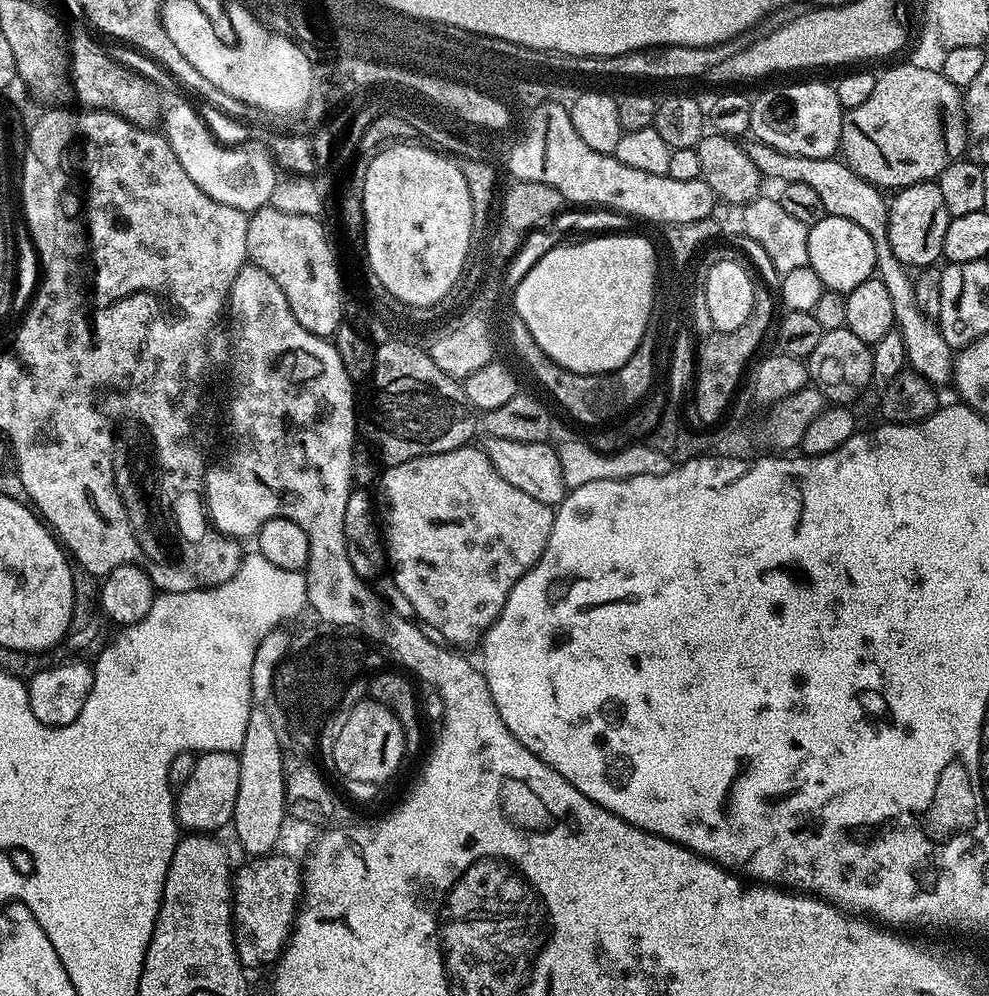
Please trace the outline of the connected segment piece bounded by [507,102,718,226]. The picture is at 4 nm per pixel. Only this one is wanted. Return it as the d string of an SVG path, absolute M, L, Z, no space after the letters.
M537 103L531 109L532 117L524 137L508 152L507 175L511 179L554 186L565 201L580 204L576 206L610 208L625 217L641 216L644 220L667 226L698 222L716 212L716 195L705 180L678 182L678 178L668 175L646 174L644 170L634 170L632 166L618 162L615 154L590 150L590 146L582 142L578 130L574 130L568 108L556 103Z

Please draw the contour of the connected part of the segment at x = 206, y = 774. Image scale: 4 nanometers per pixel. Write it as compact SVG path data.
M201 752L194 762L190 778L175 793L176 818L181 829L192 834L212 834L215 828L228 828L232 823L234 802L238 802L240 758L234 752Z

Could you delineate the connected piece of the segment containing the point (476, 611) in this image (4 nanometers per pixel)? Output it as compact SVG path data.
M465 446L449 452L410 458L410 462L385 467L378 476L378 489L380 488L378 500L382 505L382 535L386 549L386 564L390 569L390 579L396 583L398 590L402 590L402 594L406 594L406 599L410 602L415 619L427 625L433 633L441 632L445 636L443 639L452 646L472 643L475 645L488 631L488 627L498 618L514 582L518 582L518 578L538 562L542 550L546 550L546 542L550 538L550 530L554 526L554 518L556 517L553 505L538 502L538 498L530 498L530 494L518 490L518 486L510 486L510 482L506 482L506 478L502 478L494 470L494 466L483 449L478 446L472 447Z

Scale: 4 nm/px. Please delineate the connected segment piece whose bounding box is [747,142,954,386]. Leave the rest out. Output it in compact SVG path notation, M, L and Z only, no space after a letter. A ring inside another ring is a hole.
M759 142L747 145L750 158L760 171L761 177L772 180L780 180L784 184L790 182L806 182L822 198L822 206L829 216L838 218L850 218L866 234L870 234L870 242L874 242L876 251L875 275L886 286L890 293L890 302L894 302L894 318L896 328L902 334L902 342L908 355L907 367L917 372L933 386L941 386L953 379L954 376L954 349L948 345L946 338L942 338L940 325L933 317L921 308L918 298L914 296L913 277L909 269L894 256L894 250L890 246L888 237L888 205L885 193L875 184L866 182L843 159L829 158L802 158L791 156L785 152L774 150L774 146L766 146ZM885 196L885 200L884 200ZM909 275L909 276L908 276Z

